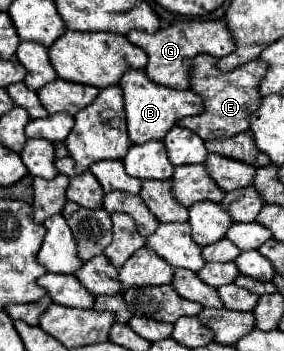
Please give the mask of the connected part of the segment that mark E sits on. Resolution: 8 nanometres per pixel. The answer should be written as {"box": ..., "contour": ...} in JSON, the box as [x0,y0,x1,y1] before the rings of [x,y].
{"box":[179,54,267,140],"contour":[[[201,54],[193,60],[191,66],[191,90],[201,94],[205,100],[205,110],[199,116],[189,116],[179,122],[179,126],[185,126],[199,134],[203,140],[215,140],[215,138],[231,138],[239,132],[249,130],[251,114],[261,106],[261,94],[259,94],[259,82],[263,80],[267,72],[267,64],[261,60],[247,62],[245,66],[239,66],[233,72],[221,72],[217,70],[217,58],[209,54]]]}

